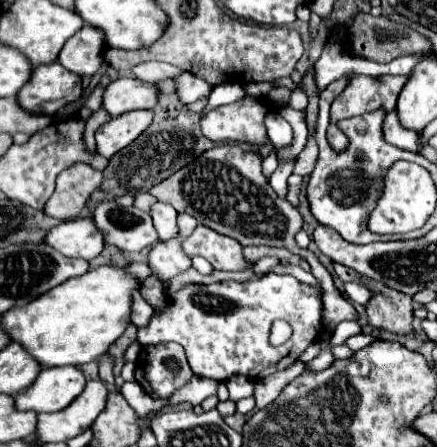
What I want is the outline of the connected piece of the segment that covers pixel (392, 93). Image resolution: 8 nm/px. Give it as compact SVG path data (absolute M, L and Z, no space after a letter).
M351 75L347 87L331 105L331 121L337 123L341 119L377 111L377 107L391 113L397 105L399 91L407 83L407 77L409 75Z

